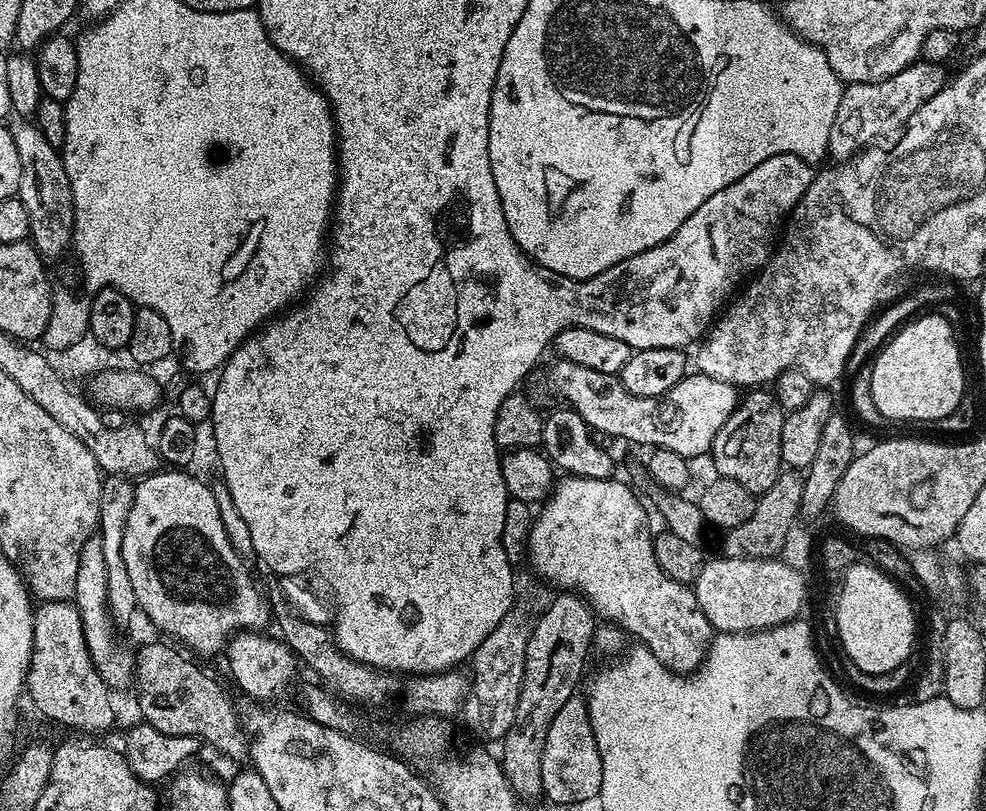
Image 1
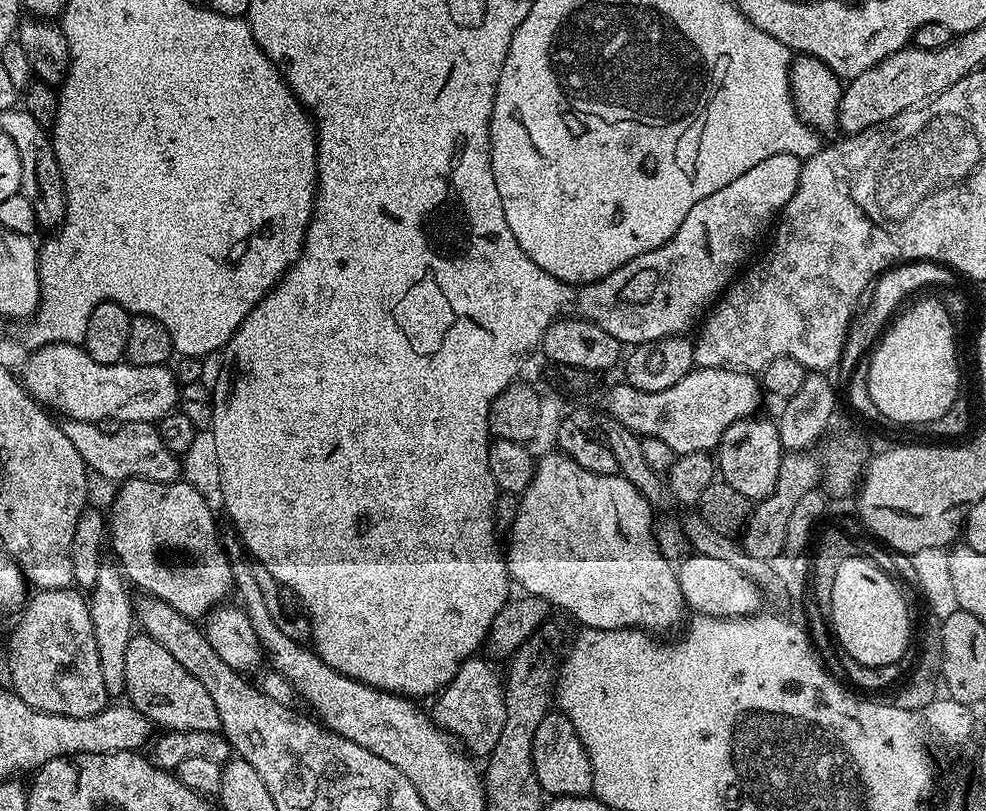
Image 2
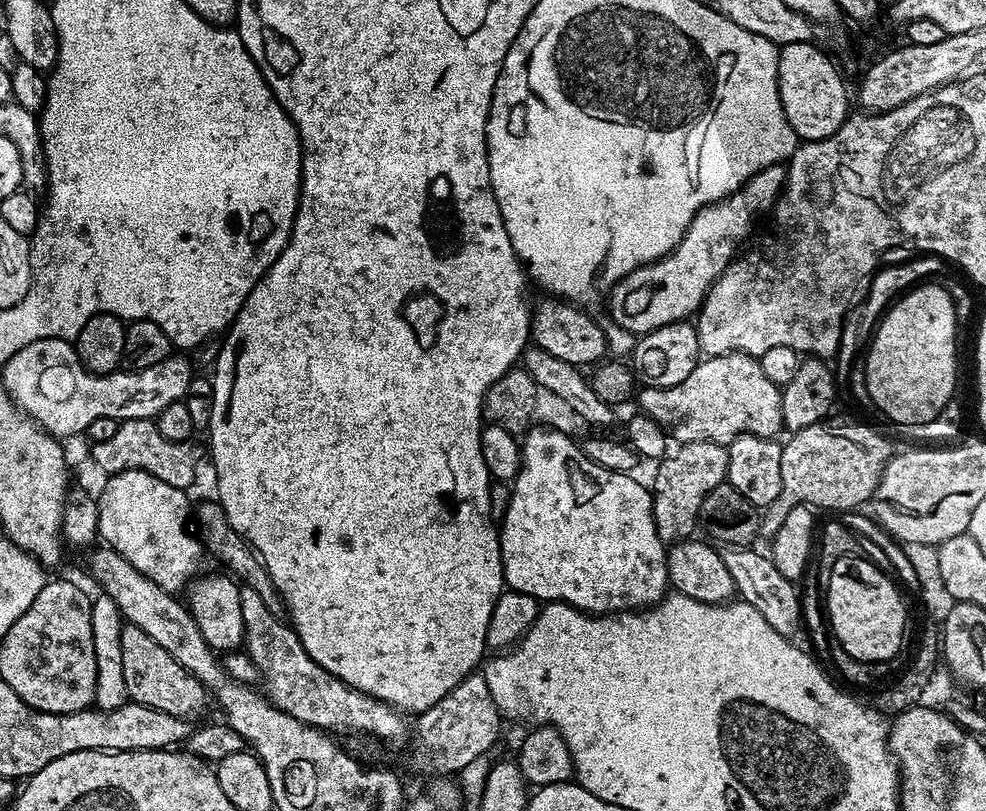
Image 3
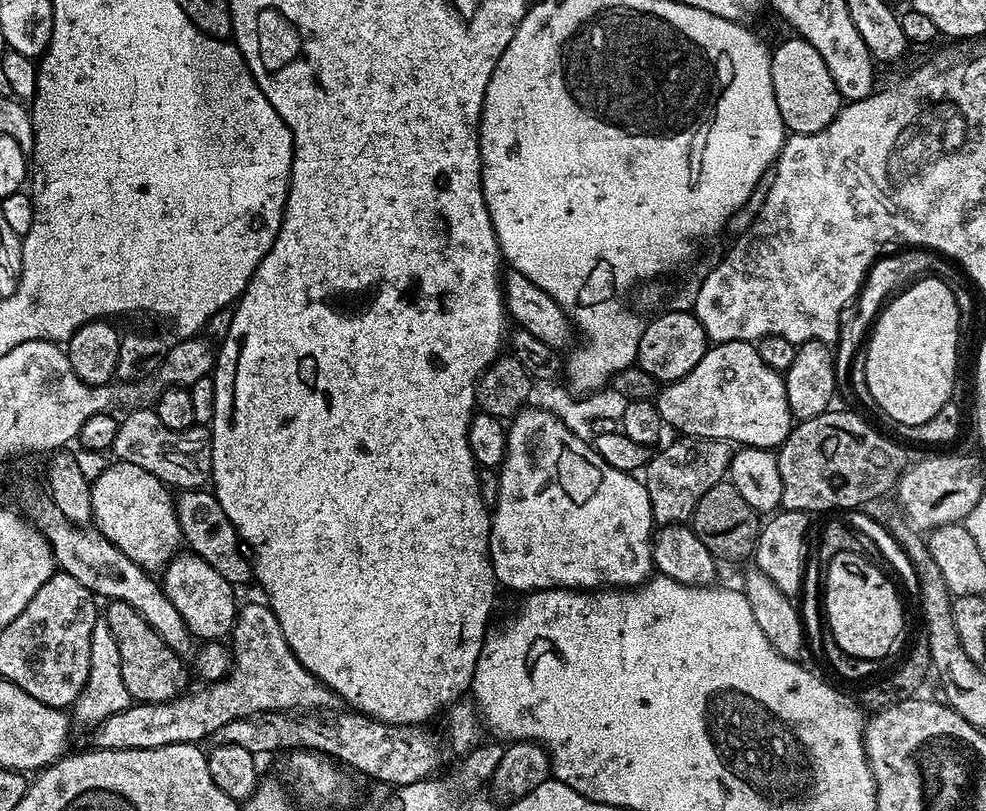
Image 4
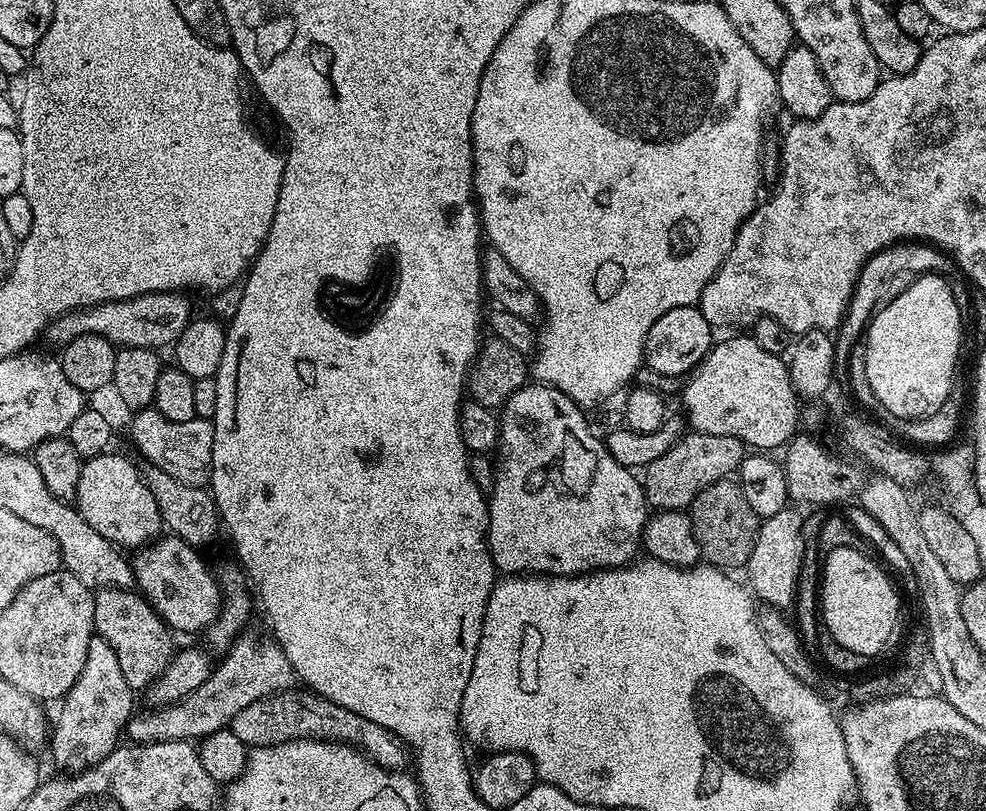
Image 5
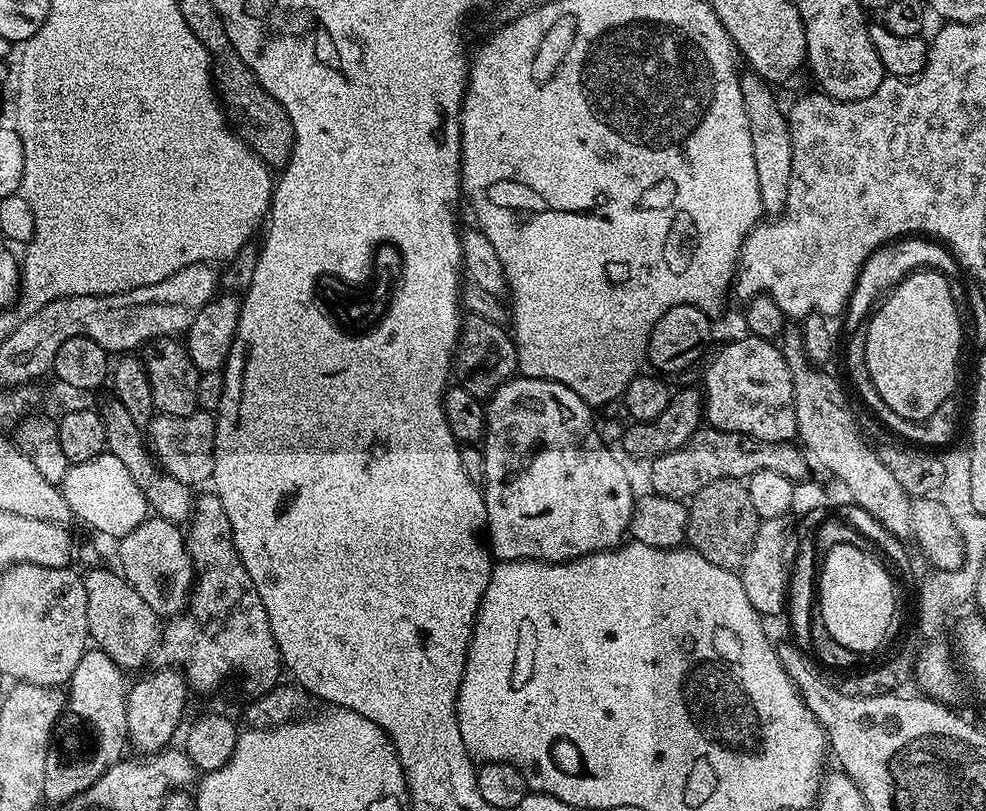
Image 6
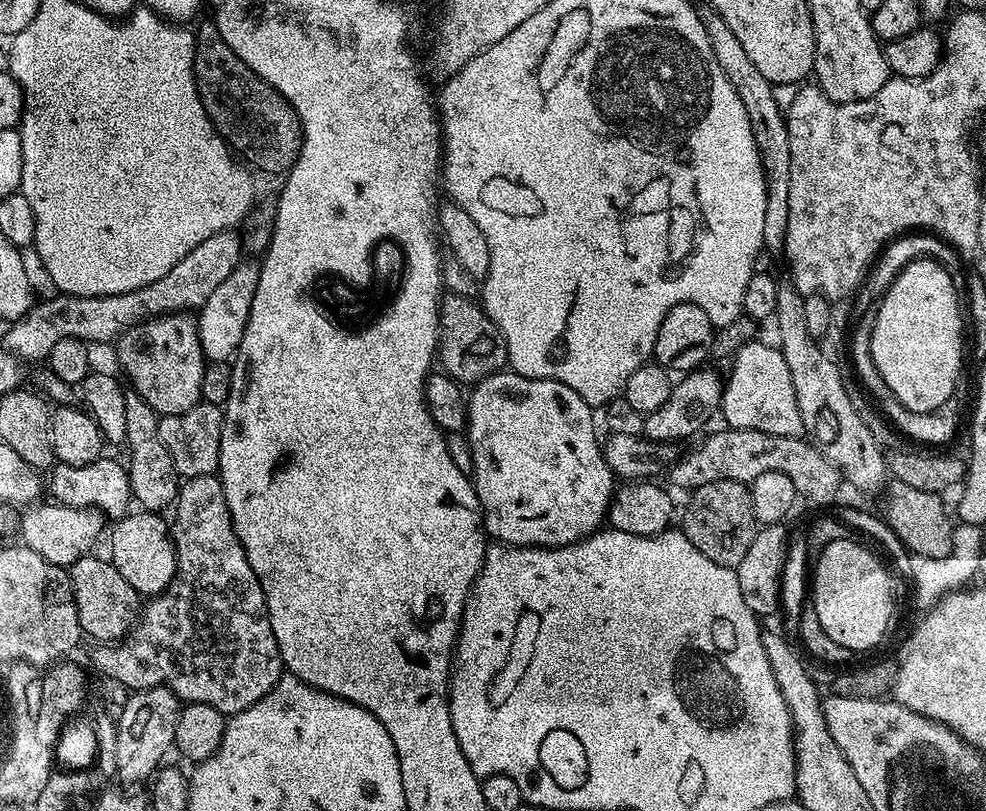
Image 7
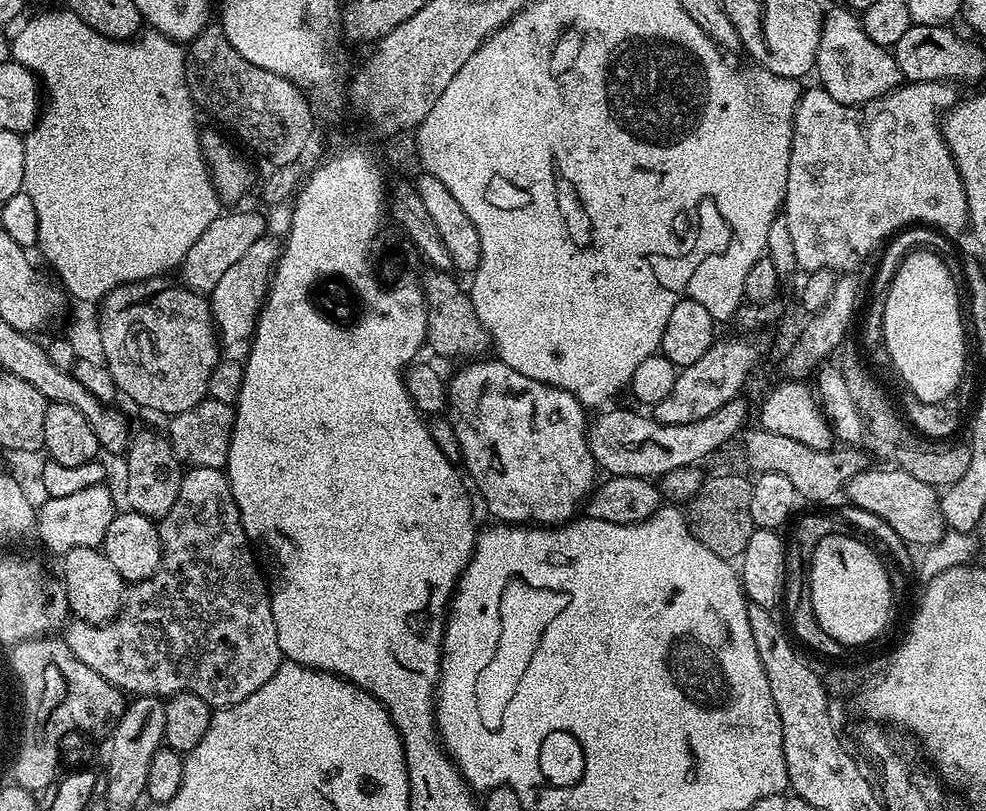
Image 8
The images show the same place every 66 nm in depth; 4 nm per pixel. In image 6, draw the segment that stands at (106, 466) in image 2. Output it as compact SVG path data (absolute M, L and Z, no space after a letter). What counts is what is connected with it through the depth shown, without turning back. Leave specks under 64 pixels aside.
M197 410L189 416L153 415L146 425L146 440L152 456L164 471L189 486L207 485L214 470L216 418L211 412Z

